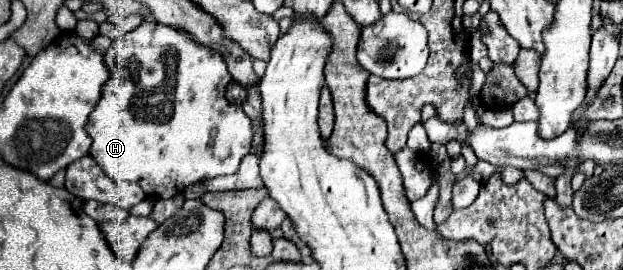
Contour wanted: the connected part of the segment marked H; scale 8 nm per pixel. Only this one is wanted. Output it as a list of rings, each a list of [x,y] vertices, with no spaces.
[[[142,21],[140,27],[112,41],[104,53],[110,79],[102,89],[102,99],[88,117],[86,131],[92,137],[90,155],[112,181],[134,181],[152,199],[170,199],[174,191],[184,193],[186,187],[208,181],[218,175],[232,175],[240,161],[252,149],[252,119],[240,105],[230,105],[226,85],[232,81],[224,57],[218,51],[200,47],[196,39],[188,39],[184,31]]]

